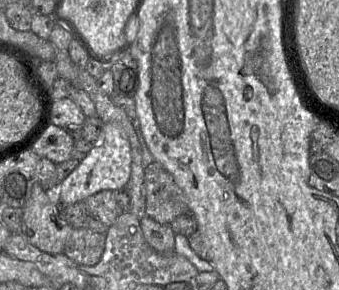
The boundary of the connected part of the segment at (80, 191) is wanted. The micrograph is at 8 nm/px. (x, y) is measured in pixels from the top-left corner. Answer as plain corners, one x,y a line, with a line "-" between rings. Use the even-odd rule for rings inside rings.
104,123
101,140
94,143
77,168
52,189
52,196
57,198
59,204
73,204
84,201
102,190
122,189
127,185
131,176
131,163
131,147
124,130
118,123

